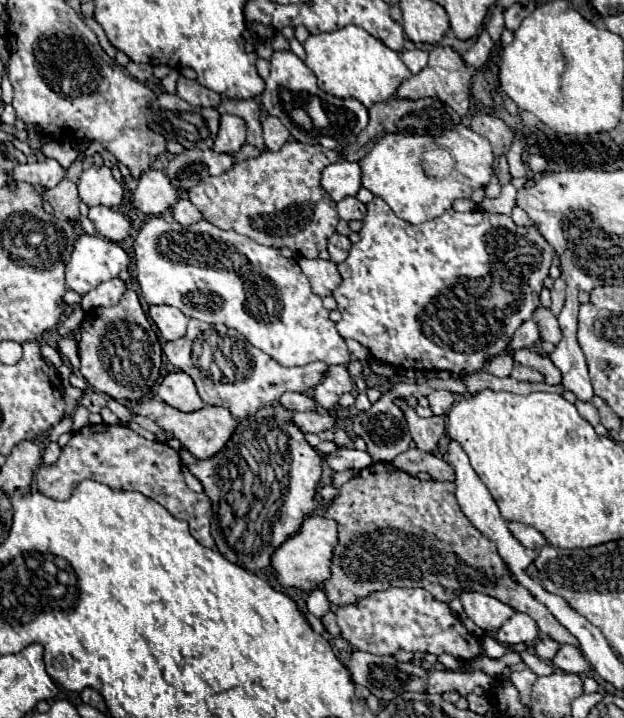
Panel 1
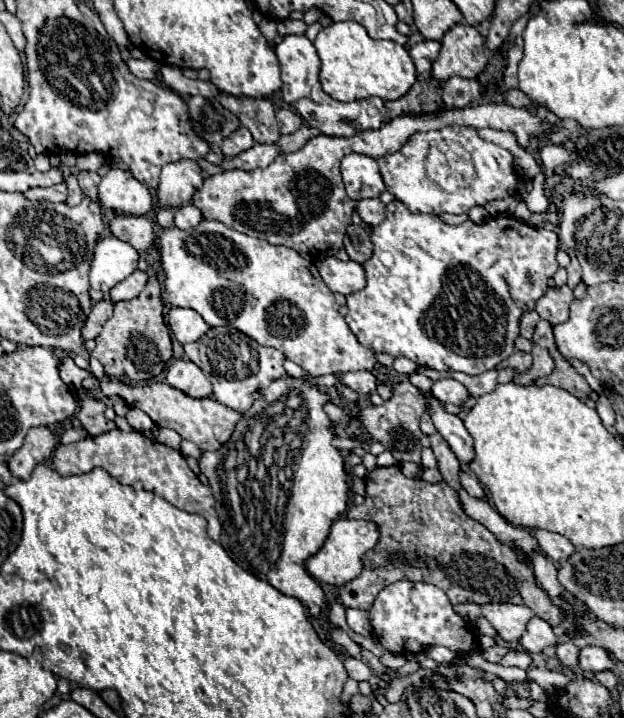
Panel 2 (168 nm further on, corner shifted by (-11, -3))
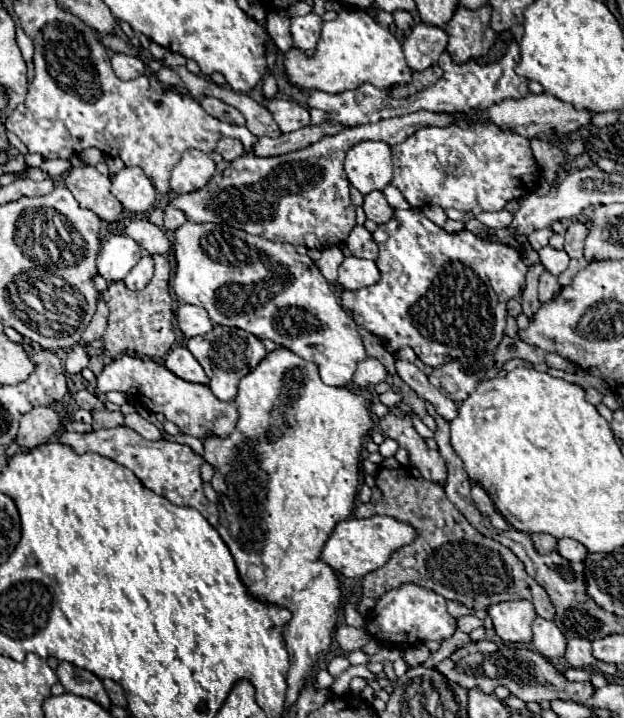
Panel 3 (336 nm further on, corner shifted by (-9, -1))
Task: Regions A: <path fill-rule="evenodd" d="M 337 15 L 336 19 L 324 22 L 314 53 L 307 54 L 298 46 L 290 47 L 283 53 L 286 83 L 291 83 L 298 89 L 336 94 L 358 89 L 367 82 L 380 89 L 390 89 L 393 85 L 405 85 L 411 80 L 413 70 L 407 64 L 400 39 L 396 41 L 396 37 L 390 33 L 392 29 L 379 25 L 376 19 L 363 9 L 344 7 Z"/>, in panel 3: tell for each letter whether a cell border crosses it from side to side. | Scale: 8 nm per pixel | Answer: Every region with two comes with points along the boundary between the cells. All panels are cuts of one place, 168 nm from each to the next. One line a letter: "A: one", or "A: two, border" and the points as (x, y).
A: one

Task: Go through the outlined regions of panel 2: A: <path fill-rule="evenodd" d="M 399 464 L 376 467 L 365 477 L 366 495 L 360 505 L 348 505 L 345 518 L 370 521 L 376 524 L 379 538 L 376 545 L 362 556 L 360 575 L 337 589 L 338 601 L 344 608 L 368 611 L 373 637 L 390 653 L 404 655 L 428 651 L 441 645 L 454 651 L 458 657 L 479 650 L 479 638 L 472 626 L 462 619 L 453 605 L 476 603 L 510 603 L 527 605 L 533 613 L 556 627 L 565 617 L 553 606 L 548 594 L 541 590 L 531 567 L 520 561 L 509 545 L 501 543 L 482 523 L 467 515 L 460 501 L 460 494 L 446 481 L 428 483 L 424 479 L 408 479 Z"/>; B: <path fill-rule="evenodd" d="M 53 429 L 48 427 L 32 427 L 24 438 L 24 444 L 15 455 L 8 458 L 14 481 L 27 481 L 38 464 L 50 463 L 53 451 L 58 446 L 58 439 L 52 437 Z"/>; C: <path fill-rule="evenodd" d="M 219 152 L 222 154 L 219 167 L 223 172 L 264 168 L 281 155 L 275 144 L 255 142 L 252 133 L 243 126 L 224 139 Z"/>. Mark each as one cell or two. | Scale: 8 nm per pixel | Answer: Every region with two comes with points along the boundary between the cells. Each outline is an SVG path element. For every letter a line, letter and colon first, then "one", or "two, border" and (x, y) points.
A: two, border (452, 606), (437, 586), (423, 581), (400, 580), (388, 584), (375, 597), (369, 611)
B: one
C: two, border (255, 142), (252, 146), (235, 155), (222, 155)

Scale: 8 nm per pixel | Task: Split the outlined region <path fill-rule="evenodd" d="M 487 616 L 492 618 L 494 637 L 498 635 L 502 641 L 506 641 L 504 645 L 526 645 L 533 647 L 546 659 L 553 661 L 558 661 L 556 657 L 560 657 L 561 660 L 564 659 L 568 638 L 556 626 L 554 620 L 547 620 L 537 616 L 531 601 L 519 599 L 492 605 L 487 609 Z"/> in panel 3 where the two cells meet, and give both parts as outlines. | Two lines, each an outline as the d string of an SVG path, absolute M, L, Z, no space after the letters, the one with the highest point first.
M519 599L492 605L487 616L494 624L494 637L498 635L508 645L530 646L533 638L532 625L536 610L531 601Z
M536 616L532 625L533 638L530 647L541 653L546 659L558 661L556 657L564 659L567 649L565 633L556 626L554 620L547 620Z

